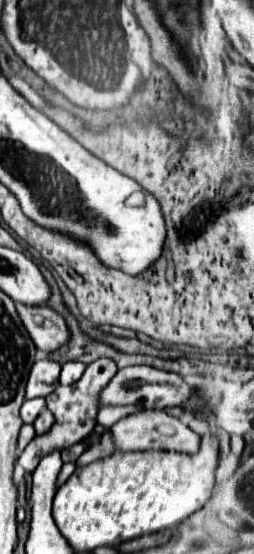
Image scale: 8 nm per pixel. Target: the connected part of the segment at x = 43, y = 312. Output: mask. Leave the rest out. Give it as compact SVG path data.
M16 304L16 308L38 350L52 354L70 342L66 320L52 308L24 308L24 304Z

